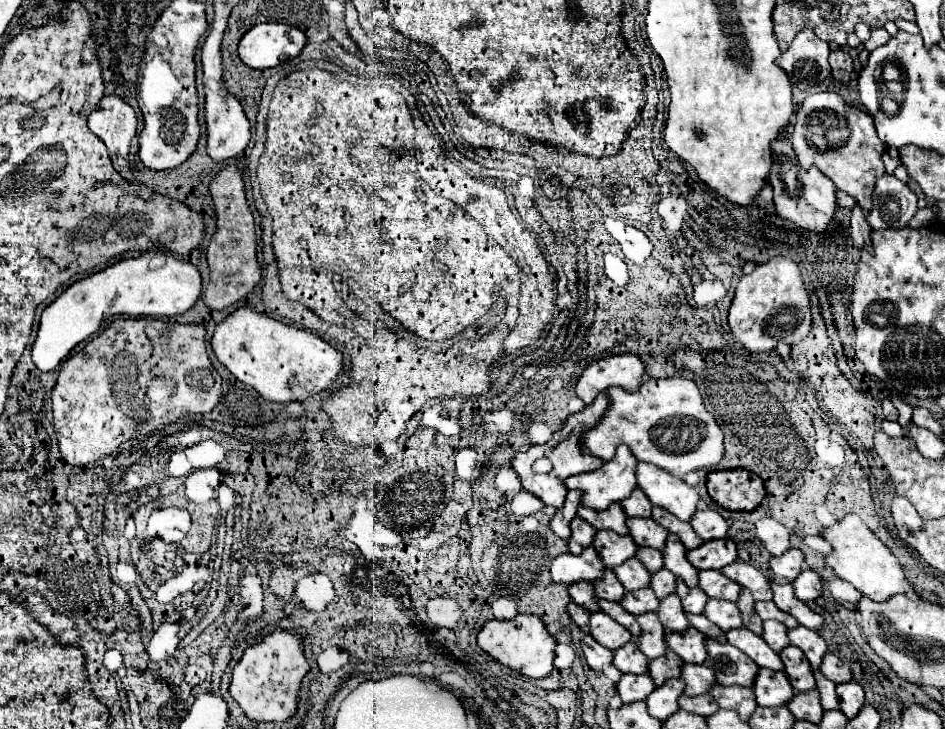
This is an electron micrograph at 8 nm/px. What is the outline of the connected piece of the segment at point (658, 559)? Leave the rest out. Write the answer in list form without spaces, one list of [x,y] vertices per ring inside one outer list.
[[[640,547],[636,551],[636,557],[644,563],[644,567],[650,571],[650,573],[656,573],[664,567],[664,555],[662,551],[658,549],[652,549],[652,547]]]

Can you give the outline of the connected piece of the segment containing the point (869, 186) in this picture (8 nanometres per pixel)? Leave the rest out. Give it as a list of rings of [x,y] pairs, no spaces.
[[[834,93],[810,95],[798,109],[792,145],[798,163],[804,169],[816,165],[828,179],[834,181],[838,189],[852,195],[864,211],[871,211],[874,183],[880,175],[884,175],[880,153],[886,149],[886,145],[878,139],[874,121],[868,113],[846,105],[844,99],[836,97]]]

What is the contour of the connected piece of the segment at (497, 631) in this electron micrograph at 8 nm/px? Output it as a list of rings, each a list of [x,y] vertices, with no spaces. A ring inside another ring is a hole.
[[[520,613],[510,621],[498,621],[498,619],[486,621],[482,631],[478,633],[478,645],[486,653],[490,653],[496,661],[500,661],[502,665],[508,665],[532,679],[542,679],[542,677],[550,675],[550,671],[554,669],[556,639],[548,633],[546,625],[542,623],[542,619],[538,615]]]

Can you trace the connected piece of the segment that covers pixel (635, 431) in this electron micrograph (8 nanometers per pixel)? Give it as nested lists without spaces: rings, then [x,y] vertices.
[[[684,377],[648,379],[636,393],[628,393],[620,387],[610,387],[608,395],[610,407],[606,415],[582,437],[588,451],[602,461],[610,461],[616,455],[616,447],[622,443],[632,449],[638,461],[662,467],[676,477],[684,477],[696,469],[710,469],[722,461],[722,429],[706,411],[694,381]]]

